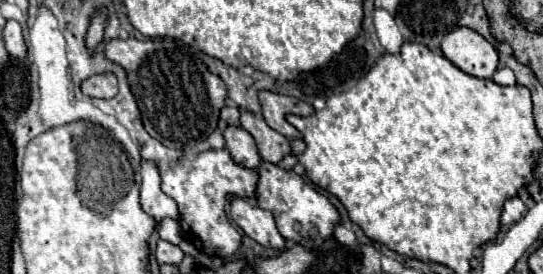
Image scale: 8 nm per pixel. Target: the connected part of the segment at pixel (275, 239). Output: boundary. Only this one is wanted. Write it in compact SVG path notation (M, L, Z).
M243 198L231 200L231 220L255 242L265 248L281 250L285 248L285 238L275 226L275 218L269 210L263 210L255 204L249 204Z

